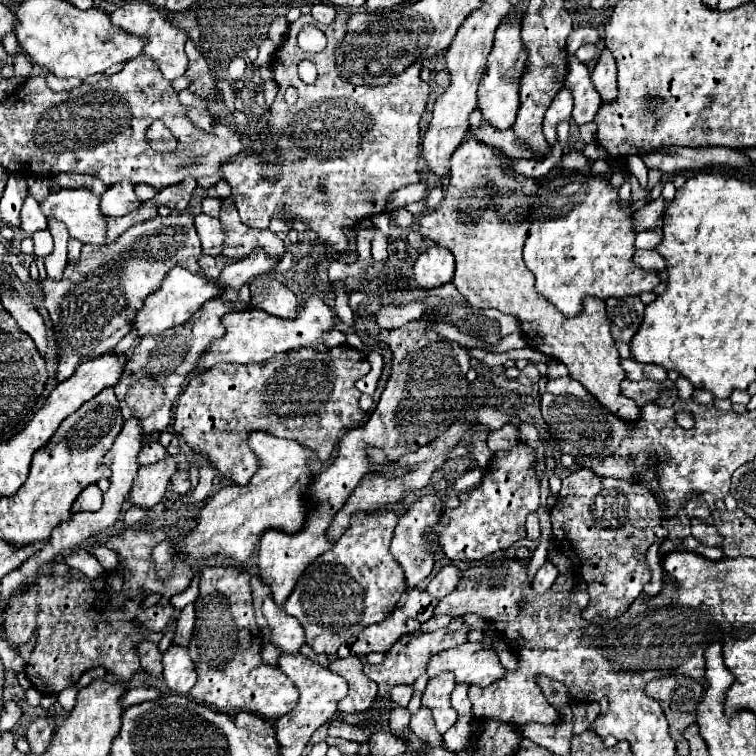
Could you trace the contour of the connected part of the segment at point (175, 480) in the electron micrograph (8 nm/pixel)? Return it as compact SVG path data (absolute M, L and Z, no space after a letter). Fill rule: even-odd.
M177 470L177 474L173 474L173 478L171 478L171 488L173 488L173 492L177 492L181 496L187 494L189 488L191 488L189 474L185 470Z

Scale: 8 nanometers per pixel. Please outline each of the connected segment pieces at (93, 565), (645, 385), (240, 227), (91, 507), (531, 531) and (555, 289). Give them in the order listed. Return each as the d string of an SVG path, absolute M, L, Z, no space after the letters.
M80 549L76 553L68 555L66 563L71 568L75 568L83 572L91 579L105 573L105 569L101 566L98 560L84 549Z
M623 380L621 390L627 398L635 400L639 406L643 406L647 402L653 402L657 406L673 406L673 402L677 400L677 388L671 380L663 380L663 382Z
M231 198L221 200L221 222L225 228L225 250L223 256L241 260L249 256L255 248L265 248L269 256L281 258L283 252L287 250L285 244L277 238L277 234L269 230L257 230L249 228L239 220L235 202Z
M89 484L79 496L77 500L73 502L73 508L71 512L95 512L99 506L101 506L101 490L97 484Z
M535 512L527 518L527 538L529 538L529 540L539 540L539 538L541 538L541 532L539 532L539 518L537 518Z
M587 170L557 172L557 176L539 186L539 192L541 208L535 222L531 222L523 258L537 278L537 290L547 300L557 302L563 314L579 314L585 296L621 298L653 290L661 282L659 272L643 270L633 262L633 210L621 206L619 188L611 186L605 176Z

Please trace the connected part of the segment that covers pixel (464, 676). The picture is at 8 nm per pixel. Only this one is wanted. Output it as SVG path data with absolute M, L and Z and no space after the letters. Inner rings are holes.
M465 642L457 648L435 654L429 660L427 674L435 676L441 672L455 672L457 684L465 682L465 684L489 686L501 680L507 670L501 666L493 646Z

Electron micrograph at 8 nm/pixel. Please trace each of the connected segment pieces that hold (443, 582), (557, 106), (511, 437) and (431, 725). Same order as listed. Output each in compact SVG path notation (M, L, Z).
M447 564L447 566L429 582L427 592L429 592L431 596L435 596L435 598L441 600L441 598L447 596L451 590L455 590L455 586L457 586L459 580L461 580L461 570L455 568L455 566L451 566L451 564Z
M565 86L565 88L557 94L557 100L549 106L549 112L547 112L547 116L545 116L543 132L545 132L549 144L555 144L555 140L557 140L557 124L559 124L561 120L571 118L571 108L573 108L573 96L571 96L571 90Z
M509 424L509 426L503 426L503 430L491 432L489 438L487 438L488 448L493 454L512 448L520 443L519 428L511 426L511 424Z
M421 706L419 712L411 716L409 728L413 730L413 734L417 734L429 746L441 746L443 744L441 734L435 730L435 722L433 722L431 710L425 708L425 706Z

